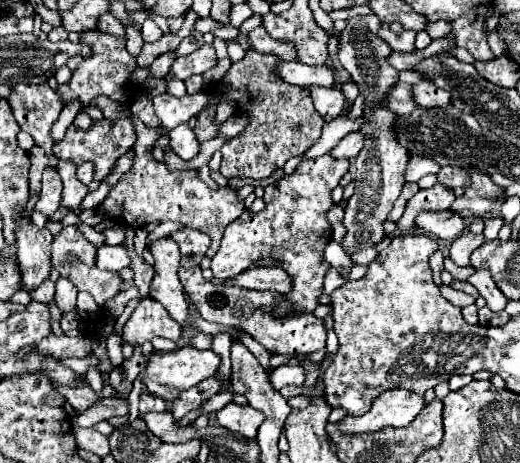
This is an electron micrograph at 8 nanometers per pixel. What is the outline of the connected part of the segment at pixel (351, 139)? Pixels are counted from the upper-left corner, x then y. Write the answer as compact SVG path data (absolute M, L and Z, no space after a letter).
M361 132L357 134L347 134L333 150L331 154L335 158L355 158L359 154L359 150L363 148L363 142L365 142L365 136Z

